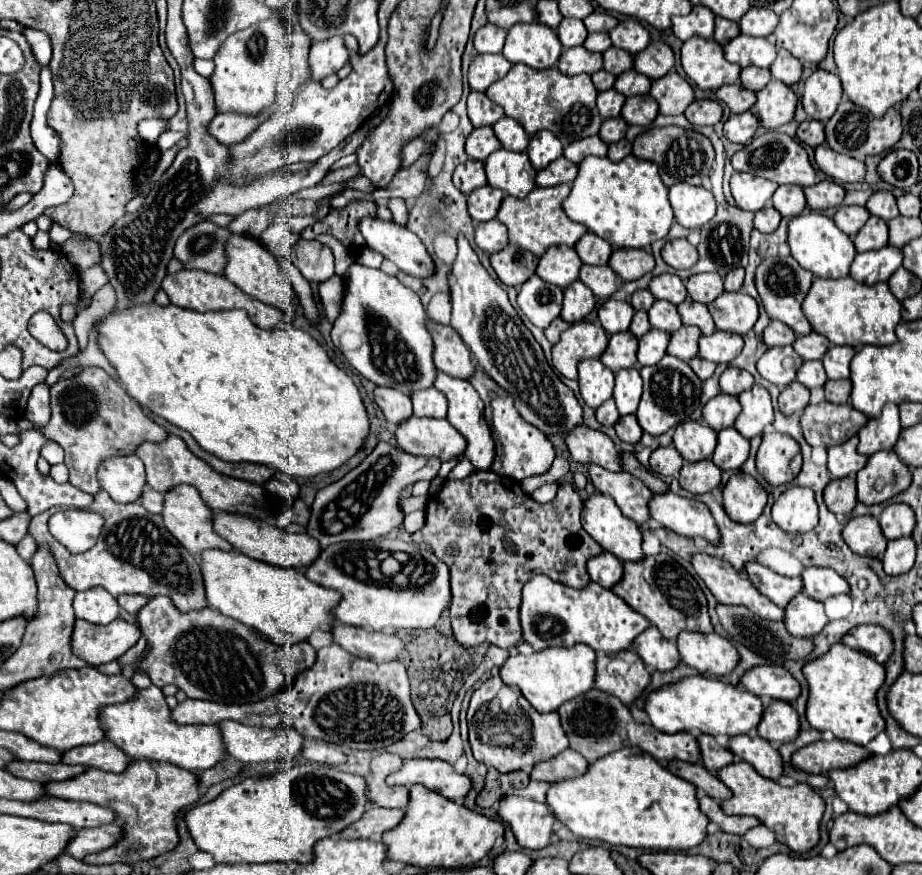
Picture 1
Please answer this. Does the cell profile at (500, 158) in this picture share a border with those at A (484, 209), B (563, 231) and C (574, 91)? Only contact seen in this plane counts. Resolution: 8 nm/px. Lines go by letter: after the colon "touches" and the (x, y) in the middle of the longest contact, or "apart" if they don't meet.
A: touches (497, 188)
B: touches (520, 198)
C: apart

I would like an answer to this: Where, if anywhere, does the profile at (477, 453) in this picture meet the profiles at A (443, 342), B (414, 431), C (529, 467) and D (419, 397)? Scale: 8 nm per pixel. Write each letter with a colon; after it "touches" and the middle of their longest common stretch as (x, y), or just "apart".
A: touches (452, 376)
B: touches (460, 434)
C: touches (495, 445)
D: touches (444, 396)

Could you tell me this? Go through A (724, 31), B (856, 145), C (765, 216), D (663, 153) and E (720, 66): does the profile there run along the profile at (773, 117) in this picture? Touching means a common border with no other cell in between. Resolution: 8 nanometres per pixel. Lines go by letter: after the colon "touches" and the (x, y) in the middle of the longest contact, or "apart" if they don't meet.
A: apart
B: apart
C: apart
D: apart
E: apart

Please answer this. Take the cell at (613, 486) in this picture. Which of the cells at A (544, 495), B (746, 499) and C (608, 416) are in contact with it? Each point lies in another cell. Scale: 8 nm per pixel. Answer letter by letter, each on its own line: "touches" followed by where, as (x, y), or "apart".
A: apart
B: apart
C: apart

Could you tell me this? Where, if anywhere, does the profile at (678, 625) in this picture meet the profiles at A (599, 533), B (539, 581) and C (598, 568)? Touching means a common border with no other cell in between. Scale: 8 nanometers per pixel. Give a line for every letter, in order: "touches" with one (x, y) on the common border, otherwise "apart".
A: touches (634, 561)
B: touches (630, 607)
C: touches (622, 575)

